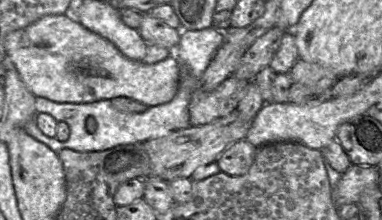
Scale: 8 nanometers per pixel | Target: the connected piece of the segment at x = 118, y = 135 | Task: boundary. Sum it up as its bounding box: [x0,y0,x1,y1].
[24,82,191,153]

